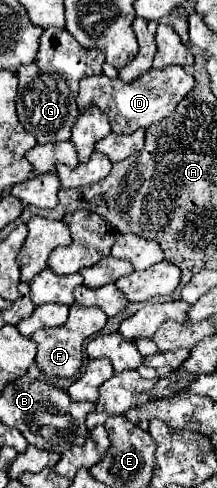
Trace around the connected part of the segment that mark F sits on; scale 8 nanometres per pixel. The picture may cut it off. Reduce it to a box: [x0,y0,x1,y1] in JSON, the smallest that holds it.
[33,303,107,377]

